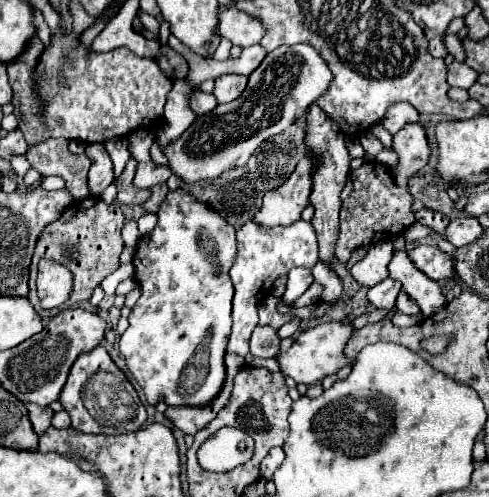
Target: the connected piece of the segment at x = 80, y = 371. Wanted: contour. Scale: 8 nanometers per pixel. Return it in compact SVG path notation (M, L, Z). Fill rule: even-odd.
M94 348L92 352L84 352L78 356L78 360L74 362L70 374L68 374L68 382L60 394L60 402L64 406L64 410L70 414L72 418L72 428L86 432L86 434L128 434L128 432L136 432L144 426L148 414L144 404L140 402L134 386L128 382L128 378L124 376L124 372L112 362L110 354L106 352L106 348Z

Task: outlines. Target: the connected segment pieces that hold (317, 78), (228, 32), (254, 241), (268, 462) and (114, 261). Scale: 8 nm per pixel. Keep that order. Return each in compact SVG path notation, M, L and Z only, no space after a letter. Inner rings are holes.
M292 44L272 50L250 74L246 90L230 104L218 104L210 114L198 116L194 124L164 150L170 170L184 182L210 180L222 172L244 166L252 152L268 138L286 130L328 88L332 72L310 44Z
M234 8L226 10L220 16L218 28L220 28L222 38L228 38L232 44L236 44L240 48L260 44L260 40L266 34L264 22L260 18L254 18L246 12L240 12L240 10L234 10Z
M298 220L292 226L284 228L260 228L254 222L246 222L242 228L238 228L236 238L238 238L238 256L236 262L230 270L230 278L234 284L234 308L232 308L232 332L228 340L226 352L246 356L248 350L248 340L252 336L252 330L258 324L258 302L270 294L272 284L276 278L284 276L290 272L290 268L296 266L306 266L312 268L318 258L318 244L314 238L314 228L310 222Z
M272 448L268 456L260 464L260 474L266 480L272 480L272 474L278 470L278 466L284 462L284 450L282 448Z
M84 198L84 200L74 200L64 212L62 216L48 224L44 230L42 230L42 236L38 238L38 244L36 244L36 250L34 250L34 256L32 256L32 264L30 264L30 280L28 280L28 286L30 286L30 292L28 292L28 300L32 302L32 306L36 308L36 312L42 316L42 318L53 317L60 311L74 306L76 302L82 302L82 300L88 300L94 292L94 288L108 276L112 274L118 266L120 266L120 252L124 248L124 242L122 242L122 236L120 236L120 230L124 226L124 212L120 208L120 204L106 204L104 200L100 198ZM40 258L46 258L46 260L54 260L54 262L60 262L62 266L66 266L72 276L74 276L74 286L72 286L72 292L70 292L70 298L60 304L58 308L44 310L40 306L40 300L38 300L37 291L34 286L34 280L36 280L36 272L38 272L38 262Z

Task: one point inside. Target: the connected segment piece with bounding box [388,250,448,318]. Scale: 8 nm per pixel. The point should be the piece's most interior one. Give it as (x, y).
(426, 292)

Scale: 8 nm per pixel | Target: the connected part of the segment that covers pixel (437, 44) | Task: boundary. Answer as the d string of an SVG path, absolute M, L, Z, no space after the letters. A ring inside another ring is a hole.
M440 34L440 36L436 36L436 38L432 38L430 40L430 54L434 56L434 58L444 58L448 52L446 52L446 46L444 46L444 38L446 38L446 34Z

